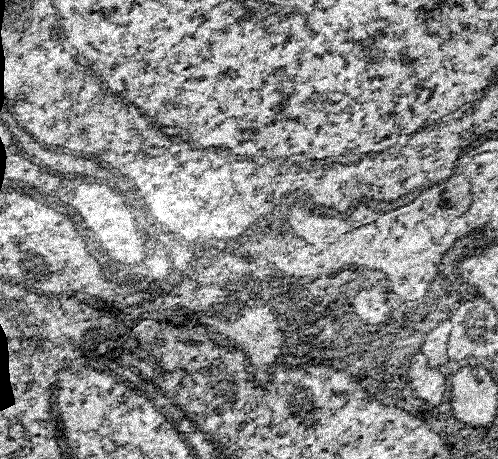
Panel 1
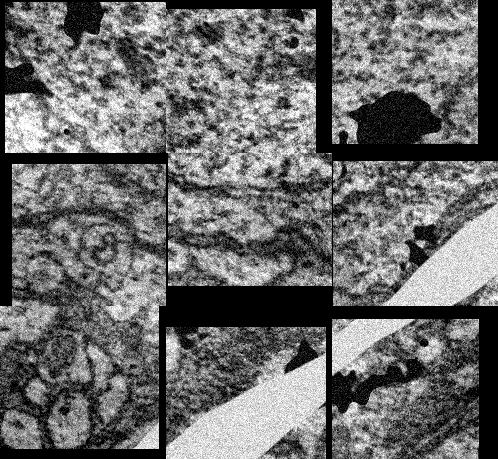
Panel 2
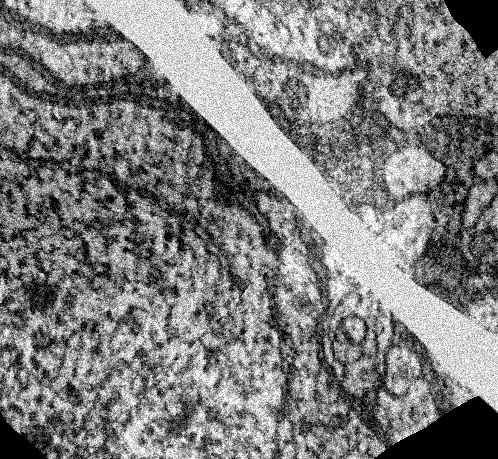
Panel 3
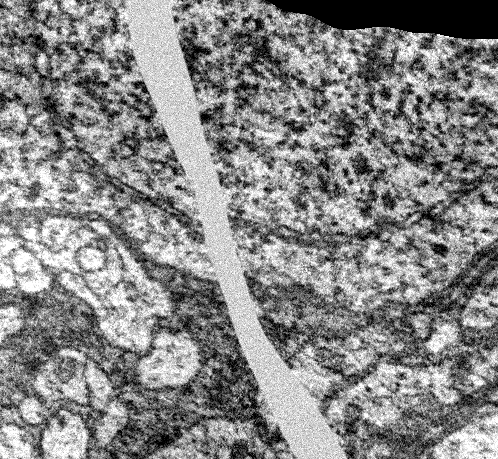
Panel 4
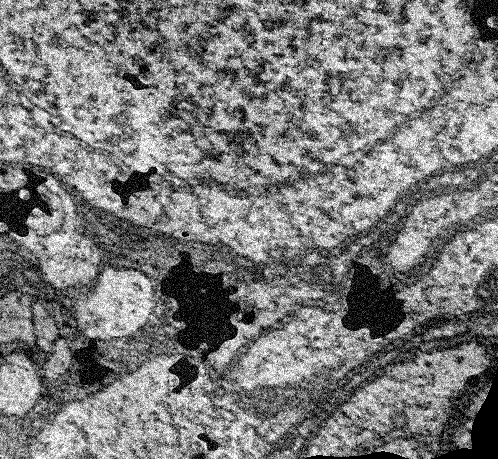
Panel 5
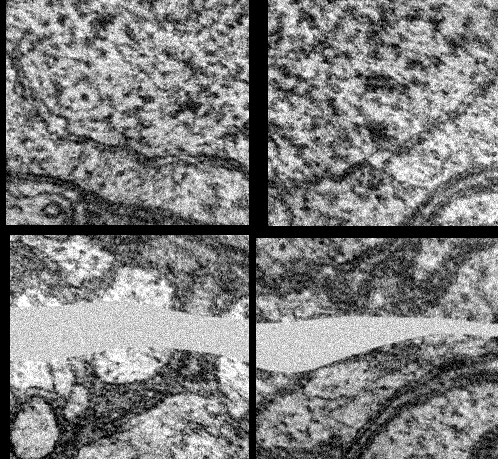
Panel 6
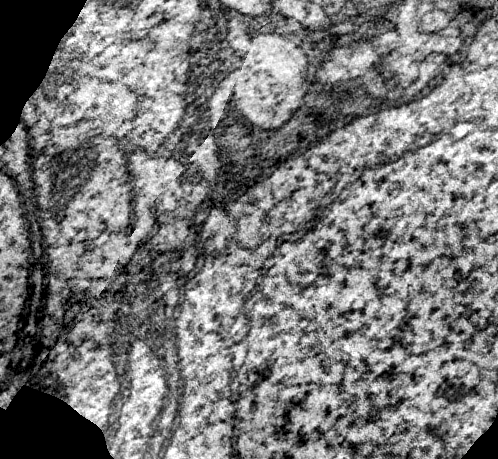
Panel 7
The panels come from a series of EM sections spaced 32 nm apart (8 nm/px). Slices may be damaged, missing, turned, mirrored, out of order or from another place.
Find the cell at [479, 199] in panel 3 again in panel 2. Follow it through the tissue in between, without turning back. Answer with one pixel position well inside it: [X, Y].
[103, 368]

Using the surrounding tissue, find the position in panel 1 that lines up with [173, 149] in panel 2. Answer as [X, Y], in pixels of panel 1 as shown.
[386, 83]

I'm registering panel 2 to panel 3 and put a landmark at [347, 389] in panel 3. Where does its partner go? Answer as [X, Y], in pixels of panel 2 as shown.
[64, 218]

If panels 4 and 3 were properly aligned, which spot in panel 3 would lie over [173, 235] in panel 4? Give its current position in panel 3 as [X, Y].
[289, 285]

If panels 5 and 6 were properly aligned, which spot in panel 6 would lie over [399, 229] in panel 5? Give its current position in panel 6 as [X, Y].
[415, 246]

